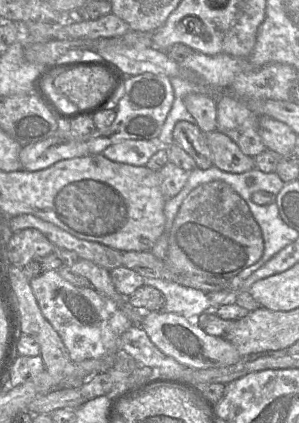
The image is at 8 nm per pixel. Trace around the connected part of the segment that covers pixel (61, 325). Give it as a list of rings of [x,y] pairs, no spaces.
[[[58,270],[34,277],[30,286],[43,316],[60,336],[73,362],[118,354],[118,338],[134,324],[112,300],[93,289],[71,284]]]

